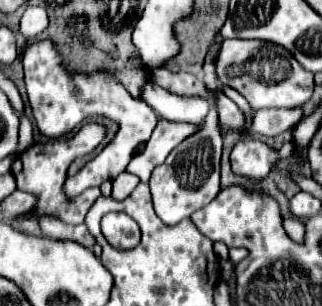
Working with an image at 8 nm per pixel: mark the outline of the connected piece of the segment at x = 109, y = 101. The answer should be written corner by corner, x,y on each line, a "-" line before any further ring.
52,40
32,42
22,54
22,64
24,64
24,82
32,106
32,116
38,130
44,136
57,139
72,132
92,116
112,118
114,122
120,124
116,138
92,162
88,162
72,180
66,182
64,192
68,196
74,198
76,194
82,194
90,186
100,186
106,180
114,180
120,172
126,170
128,162
132,160
132,154
136,154
136,148
150,140
158,122
156,112
146,102
136,100
114,78
114,74
108,72
108,68
96,68
90,74
84,74
80,70
68,70

